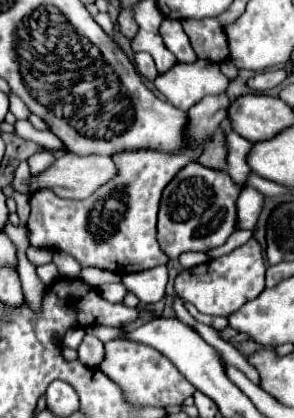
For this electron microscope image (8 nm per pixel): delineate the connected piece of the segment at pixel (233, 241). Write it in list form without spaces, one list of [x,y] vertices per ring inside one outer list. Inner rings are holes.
[[[236,230],[220,247],[209,249],[206,251],[207,256],[210,259],[229,254],[235,248],[245,244],[249,238],[253,236],[253,231],[251,230]]]

